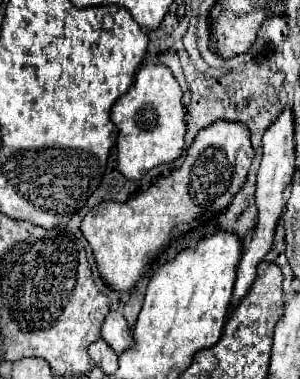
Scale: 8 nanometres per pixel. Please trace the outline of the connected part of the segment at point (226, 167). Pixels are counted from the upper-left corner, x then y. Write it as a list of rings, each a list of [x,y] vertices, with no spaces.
[[[214,121],[196,135],[180,169],[174,169],[168,177],[126,203],[102,201],[94,205],[86,213],[80,229],[94,251],[104,283],[116,291],[132,289],[150,257],[168,245],[172,227],[178,223],[206,223],[216,219],[242,189],[252,159],[254,149],[248,127],[238,125],[238,121]]]

